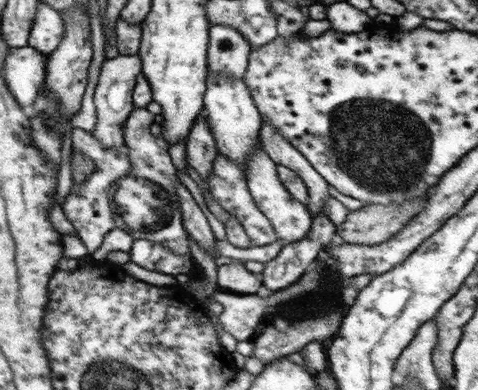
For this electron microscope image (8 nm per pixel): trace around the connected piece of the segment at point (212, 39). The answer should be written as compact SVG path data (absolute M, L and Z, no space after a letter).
M212 24L209 28L207 70L209 73L225 72L234 78L243 78L251 50L250 43L237 30Z

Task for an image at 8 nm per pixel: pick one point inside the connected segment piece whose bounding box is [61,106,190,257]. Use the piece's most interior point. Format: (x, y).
(133, 189)

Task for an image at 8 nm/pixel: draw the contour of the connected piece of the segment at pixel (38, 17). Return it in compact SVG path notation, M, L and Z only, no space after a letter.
M38 1L28 45L41 53L51 53L61 43L65 24L59 13L48 4Z

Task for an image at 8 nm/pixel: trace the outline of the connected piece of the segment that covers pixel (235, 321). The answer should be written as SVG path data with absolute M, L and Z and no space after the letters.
M327 250L323 251L314 265L296 283L286 289L276 291L266 298L261 298L257 294L241 294L230 291L221 291L213 294L213 300L220 302L224 307L223 312L218 316L223 329L231 334L238 342L253 340L265 321L274 313L279 303L286 302L300 294L315 291L315 288L320 285L321 276L324 273L322 271L328 266L325 263L328 257L330 257L329 252Z

